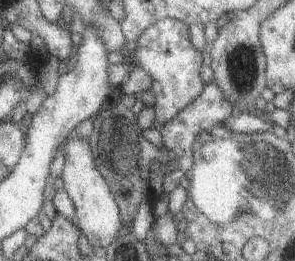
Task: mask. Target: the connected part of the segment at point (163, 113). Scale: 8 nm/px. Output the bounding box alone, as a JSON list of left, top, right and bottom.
[129,18,204,124]

